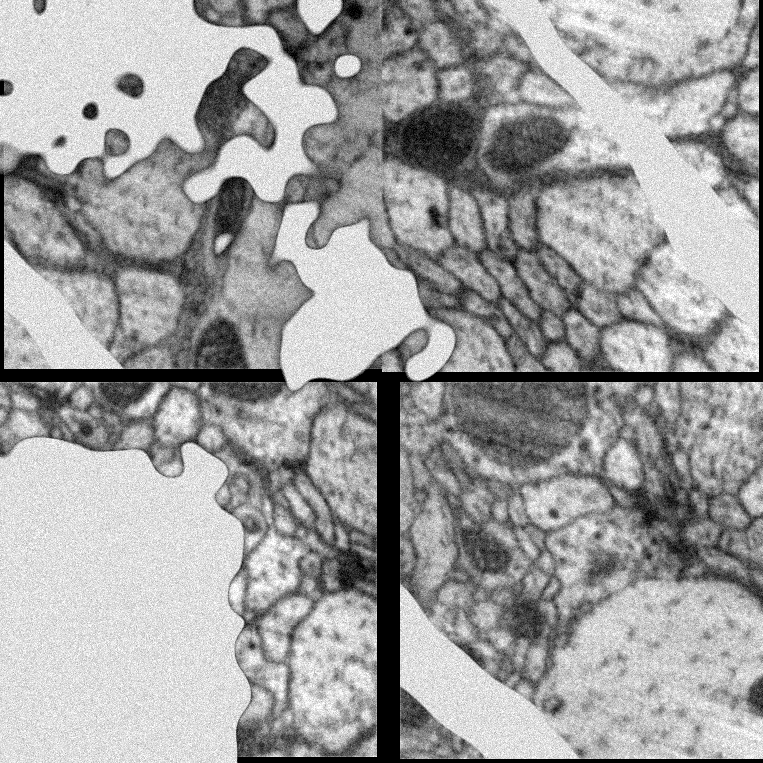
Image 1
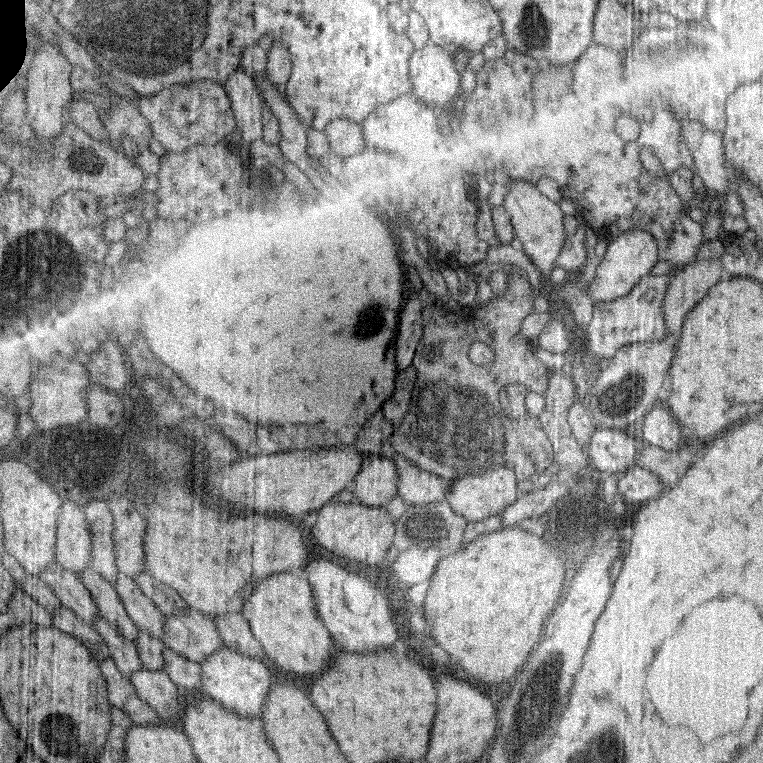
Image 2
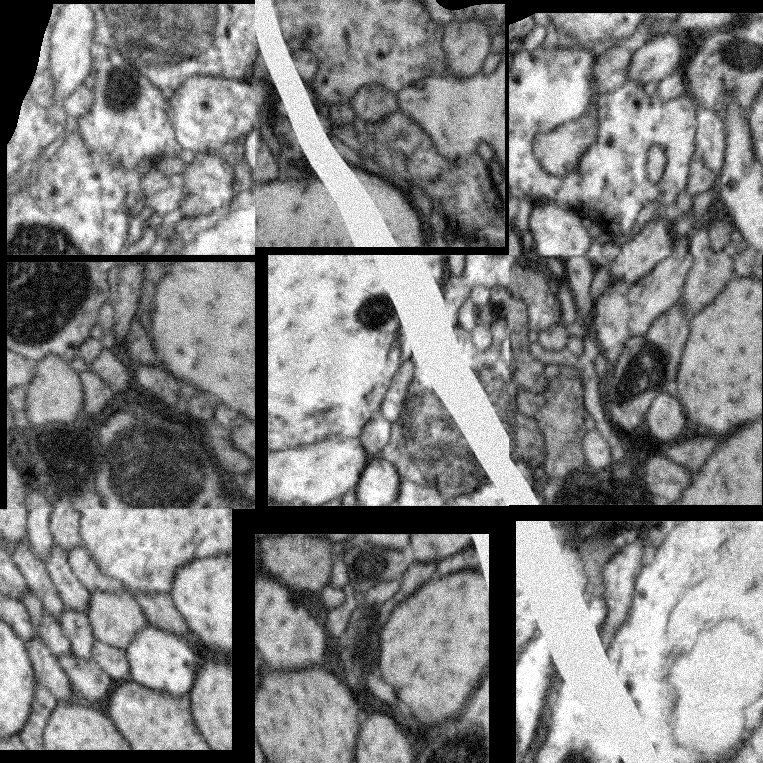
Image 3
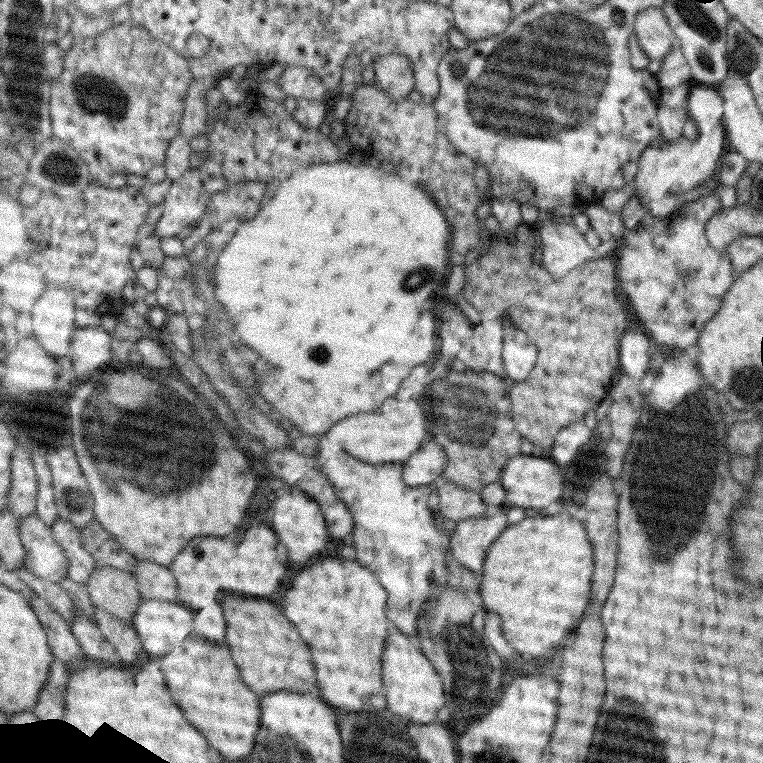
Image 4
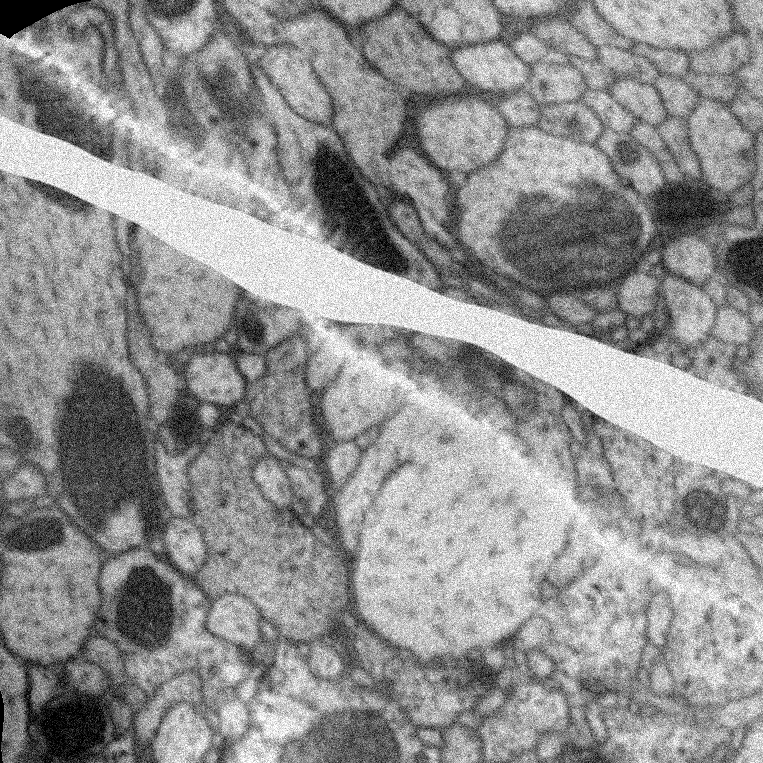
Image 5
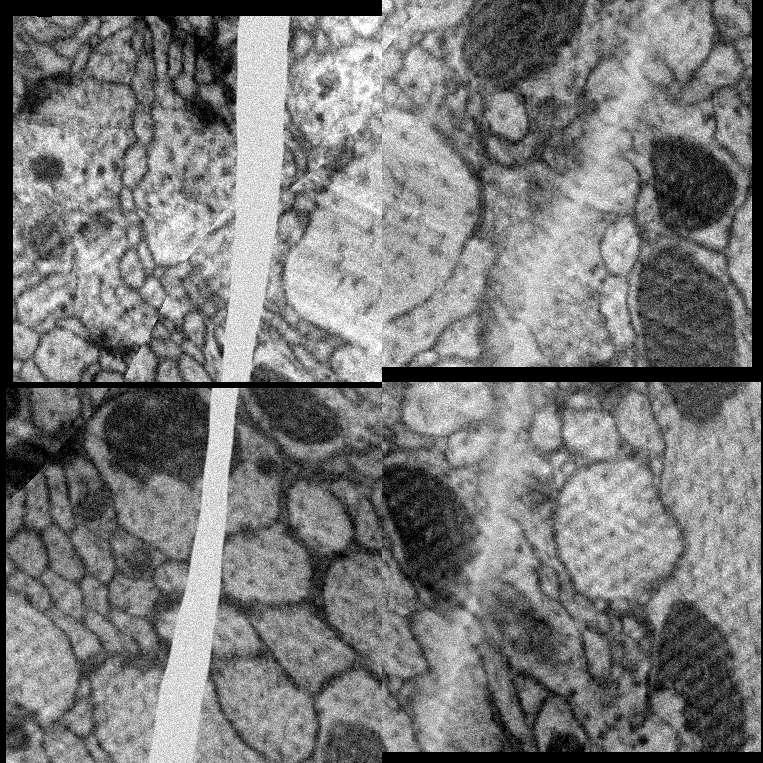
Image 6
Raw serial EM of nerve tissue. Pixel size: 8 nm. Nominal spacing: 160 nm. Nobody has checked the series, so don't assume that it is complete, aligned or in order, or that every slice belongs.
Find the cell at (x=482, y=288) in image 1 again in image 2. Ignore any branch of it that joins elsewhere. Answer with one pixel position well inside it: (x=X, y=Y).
(x=70, y=590)

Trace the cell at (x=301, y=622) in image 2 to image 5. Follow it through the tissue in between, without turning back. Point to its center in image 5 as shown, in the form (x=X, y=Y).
(x=463, y=131)

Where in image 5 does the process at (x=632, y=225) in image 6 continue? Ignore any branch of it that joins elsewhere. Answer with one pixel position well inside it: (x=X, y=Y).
(x=184, y=550)

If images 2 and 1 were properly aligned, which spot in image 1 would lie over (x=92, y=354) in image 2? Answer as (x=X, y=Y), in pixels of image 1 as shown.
(x=446, y=22)

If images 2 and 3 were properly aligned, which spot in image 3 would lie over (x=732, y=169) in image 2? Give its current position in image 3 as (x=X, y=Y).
(x=743, y=186)

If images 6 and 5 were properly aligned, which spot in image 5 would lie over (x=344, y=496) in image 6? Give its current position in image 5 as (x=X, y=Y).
(x=441, y=257)

